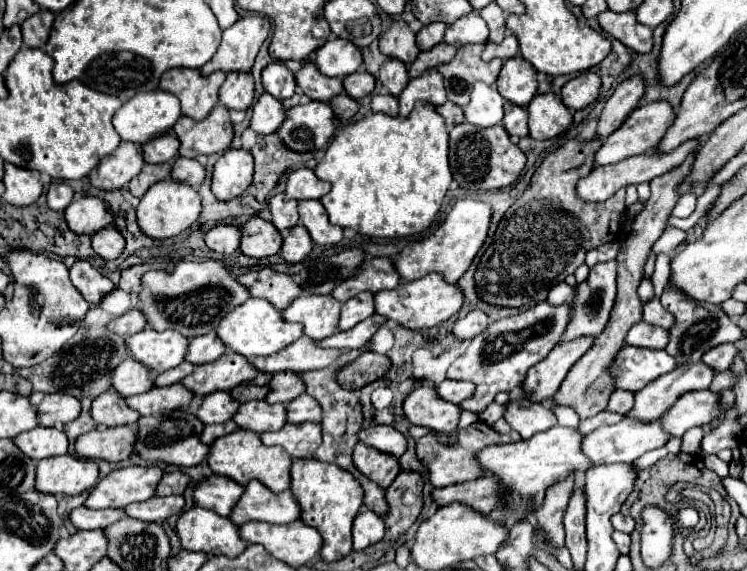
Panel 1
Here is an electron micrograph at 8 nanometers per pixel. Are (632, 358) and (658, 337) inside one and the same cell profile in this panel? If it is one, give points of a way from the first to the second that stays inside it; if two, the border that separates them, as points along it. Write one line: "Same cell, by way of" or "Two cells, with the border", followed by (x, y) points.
Two cells, with the border (626, 345), (633, 346), (633, 348), (665, 350)

